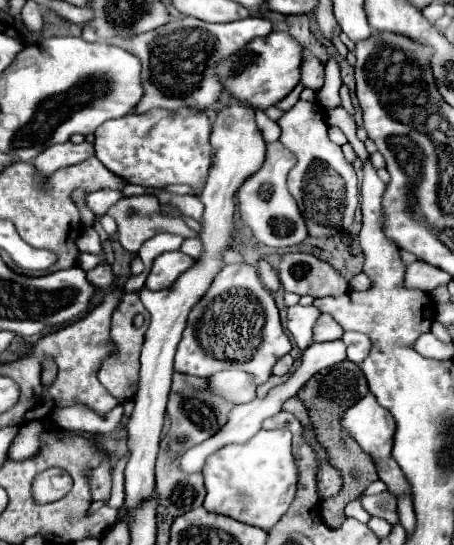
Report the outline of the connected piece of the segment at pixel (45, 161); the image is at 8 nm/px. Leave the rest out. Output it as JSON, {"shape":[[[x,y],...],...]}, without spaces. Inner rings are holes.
{"shape":[[[90,142],[54,144],[54,146],[46,148],[42,154],[38,154],[38,158],[34,158],[34,168],[40,176],[48,178],[58,168],[80,164],[80,162],[88,160],[90,156],[94,156],[94,146]]]}

